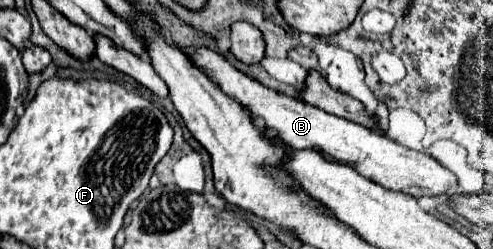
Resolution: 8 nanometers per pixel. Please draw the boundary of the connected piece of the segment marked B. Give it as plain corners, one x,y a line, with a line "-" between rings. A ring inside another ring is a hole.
181,48
181,52
185,52
187,58
193,62
193,66
203,70
227,96
235,98
253,118
261,118
267,128
279,132
279,140
295,150
305,150
305,148
319,150
325,158
331,158
337,164
351,166
355,172
363,174
371,182
387,190
411,194
415,198
447,194
449,188
457,184
455,174
445,166
441,166
431,156
421,154
417,150
409,150
383,134
367,130
365,126
343,120
319,108
313,108
303,100
275,92
263,86
261,82
257,82
255,78
247,76
245,72
237,70
231,62
227,62
221,54
217,54
211,48
195,48
195,52

